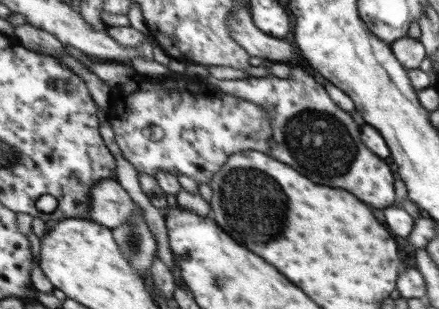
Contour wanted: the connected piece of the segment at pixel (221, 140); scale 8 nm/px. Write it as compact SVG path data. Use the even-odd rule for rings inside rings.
M181 77L171 83L143 82L140 84L133 79L126 81L120 86L112 86L110 88L110 105L108 109L108 117L114 131L117 145L122 149L124 158L127 158L138 172L145 172L154 176L157 170L165 170L172 174L188 175L194 179L199 185L201 183L211 183L215 174L222 169L229 161L230 155L239 154L247 150L266 152L271 151L271 139L273 139L273 128L271 124L270 114L263 107L259 107L257 103L251 103L250 100L241 99L237 95L231 95L221 91L212 84L206 83L203 79L196 77Z

